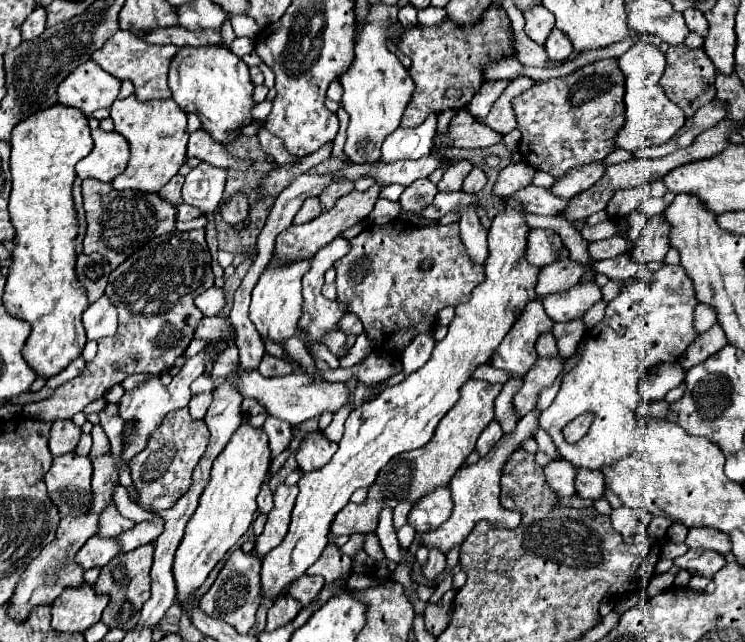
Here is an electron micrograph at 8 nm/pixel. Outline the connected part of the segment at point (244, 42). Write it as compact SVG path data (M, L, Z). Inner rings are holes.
M235 38L233 44L231 44L231 50L237 56L245 56L245 54L249 54L249 52L255 50L255 42L251 38Z

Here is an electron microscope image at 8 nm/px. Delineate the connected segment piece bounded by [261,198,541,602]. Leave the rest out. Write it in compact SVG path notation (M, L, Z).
M513 198L507 200L505 212L497 214L491 228L489 228L489 258L485 262L485 280L473 290L471 300L465 304L459 304L455 308L455 318L449 324L449 334L435 344L431 360L421 366L417 372L413 372L411 376L407 376L403 382L385 388L379 398L373 398L369 402L365 402L363 406L355 408L347 422L345 422L345 434L339 442L339 450L335 452L335 456L319 470L313 472L305 472L299 480L299 496L293 508L293 516L291 516L291 526L289 532L285 536L285 540L273 548L265 558L263 558L263 568L261 568L261 598L267 600L277 600L285 594L285 590L303 574L307 574L307 568L311 568L317 558L321 556L321 552L325 550L325 546L329 544L329 528L331 522L335 518L335 514L349 502L351 494L357 488L367 488L373 484L373 480L377 478L377 472L397 454L401 452L409 452L415 448L425 446L437 424L441 422L441 418L455 406L455 402L459 400L459 390L461 386L473 376L473 372L481 366L487 364L491 360L491 356L495 354L497 346L501 344L503 336L509 332L509 328L513 326L513 322L519 318L521 310L535 300L535 286L537 286L537 276L539 276L540 267L531 266L525 258L523 258L523 250L525 250L525 238L527 238L527 230L529 226L523 220L523 206L519 206Z

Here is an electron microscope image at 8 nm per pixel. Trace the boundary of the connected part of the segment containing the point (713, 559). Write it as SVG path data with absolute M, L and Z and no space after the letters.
M689 550L687 554L673 560L683 570L697 570L703 576L713 576L717 570L725 566L725 560L719 552L705 552L705 550Z

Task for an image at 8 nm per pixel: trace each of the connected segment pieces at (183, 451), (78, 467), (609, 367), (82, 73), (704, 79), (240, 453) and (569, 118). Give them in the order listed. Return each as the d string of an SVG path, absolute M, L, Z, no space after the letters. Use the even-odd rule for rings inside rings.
M189 408L173 410L167 414L167 418L163 418L159 430L149 436L147 446L129 462L133 486L139 494L137 504L143 510L161 512L175 506L175 502L191 486L191 474L209 444L209 436L211 434L207 430L207 424L203 420L193 420Z
M65 454L53 458L45 474L51 502L59 508L59 516L85 516L93 506L91 492L93 466L85 456Z
M663 264L663 268L657 270L653 274L653 278L649 278L649 280L629 282L627 286L623 286L619 296L615 300L611 300L611 304L607 304L605 318L593 330L589 330L589 334L585 336L585 346L583 346L579 364L573 370L563 374L561 388L559 388L553 404L539 418L541 428L553 438L559 454L565 460L569 460L575 466L599 470L601 466L611 464L611 460L631 454L631 450L635 446L633 428L636 424L635 409L639 402L638 381L653 366L658 366L661 362L679 360L679 356L687 350L687 346L699 336L699 332L693 326L693 322L695 322L693 312L695 312L697 304L699 304L699 300L695 296L693 280L687 276L683 266L671 266L671 264ZM587 412L593 414L593 424L591 424L587 436L583 436L575 444L567 444L563 440L563 428L573 418L587 414Z
M87 60L85 64L81 64L77 70L73 70L59 86L57 86L57 98L61 104L65 106L75 106L79 110L83 110L85 114L95 112L97 108L109 108L119 94L119 86L121 82L117 78L113 78L111 74L107 74L105 70L101 70L93 60Z
M683 44L669 46L665 58L667 58L667 66L661 76L661 86L667 94L667 98L685 112L685 118L691 118L691 114L695 114L701 106L705 106L707 102L711 102L715 98L717 70L701 48L687 48ZM711 74L713 74L713 88L711 88Z
M241 424L231 436L227 446L215 458L209 484L205 486L199 506L191 516L185 536L175 552L173 578L177 584L177 604L183 604L209 576L215 564L225 556L225 552L247 532L257 512L259 486L269 468L269 446L267 434L261 428L251 428Z
M617 58L609 60L597 60L591 62L573 74L551 78L545 82L535 82L529 90L513 98L513 110L517 116L517 128L521 130L523 138L519 142L519 154L527 164L531 164L535 170L545 170L551 176L563 176L565 170L591 164L597 160L603 160L607 154L615 150L615 134L619 126L623 126L625 120L625 76L619 70Z

